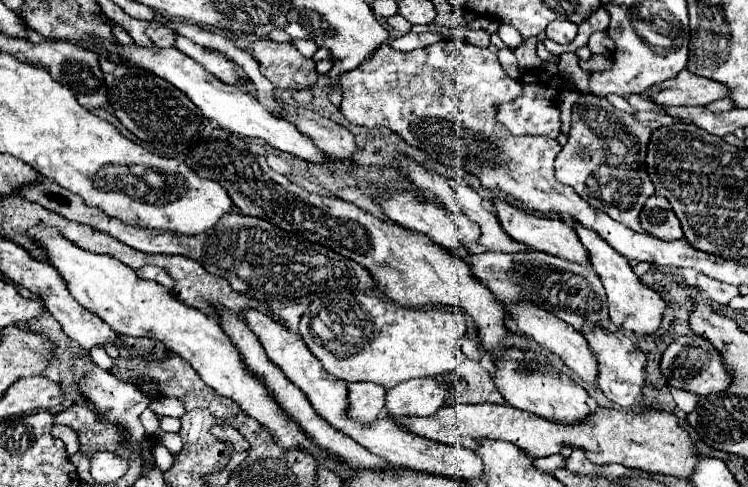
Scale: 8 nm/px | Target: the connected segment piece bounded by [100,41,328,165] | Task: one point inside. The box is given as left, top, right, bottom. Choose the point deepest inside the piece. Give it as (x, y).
(230, 107)

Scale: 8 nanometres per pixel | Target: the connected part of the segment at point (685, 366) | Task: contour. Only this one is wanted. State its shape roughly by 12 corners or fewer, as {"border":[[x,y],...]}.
{"border":[[700,335],[676,337],[660,369],[670,387],[702,397],[732,381]]}

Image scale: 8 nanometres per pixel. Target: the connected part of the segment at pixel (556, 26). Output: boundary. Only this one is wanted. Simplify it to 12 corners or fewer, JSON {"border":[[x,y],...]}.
{"border":[[554,21],[546,37],[568,45],[578,33],[578,25],[570,21]]}

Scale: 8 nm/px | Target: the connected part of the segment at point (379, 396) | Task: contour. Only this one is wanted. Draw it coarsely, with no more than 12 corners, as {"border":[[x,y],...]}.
{"border":[[346,383],[346,415],[370,425],[386,391],[374,383]]}

